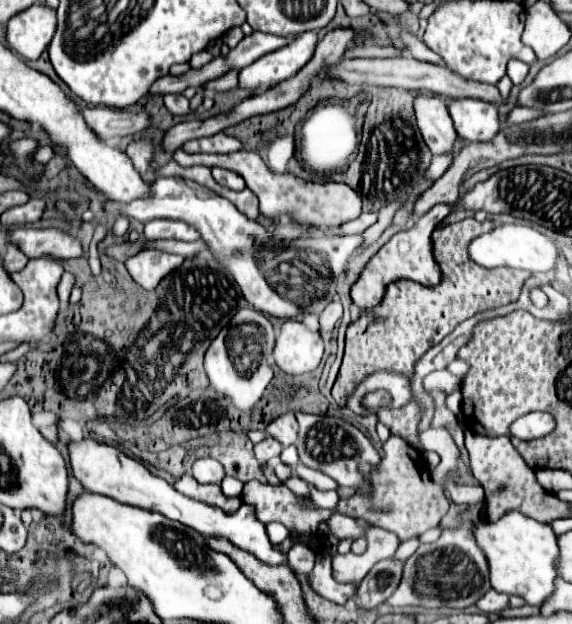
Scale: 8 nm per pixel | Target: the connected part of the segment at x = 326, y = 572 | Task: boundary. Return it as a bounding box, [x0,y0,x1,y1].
[307,552,357,604]

